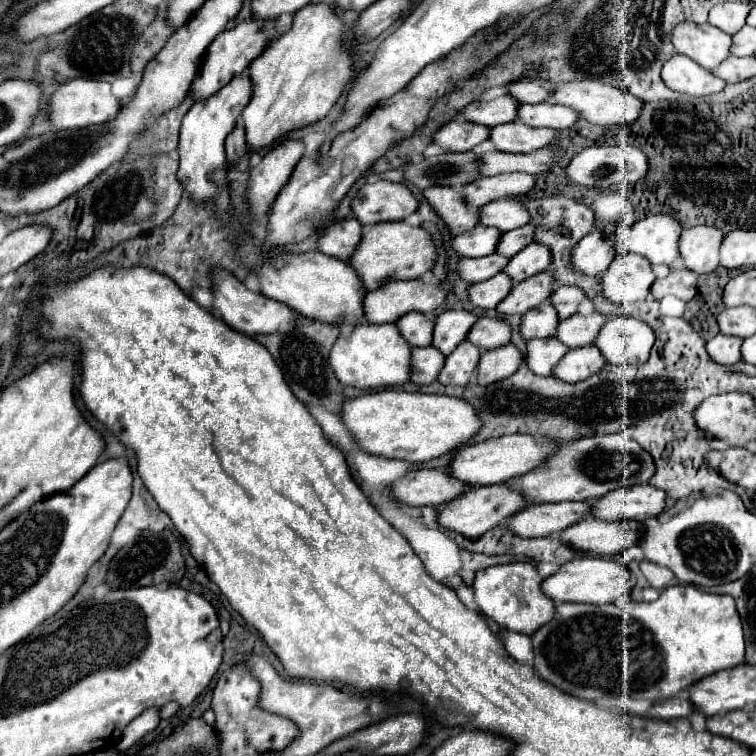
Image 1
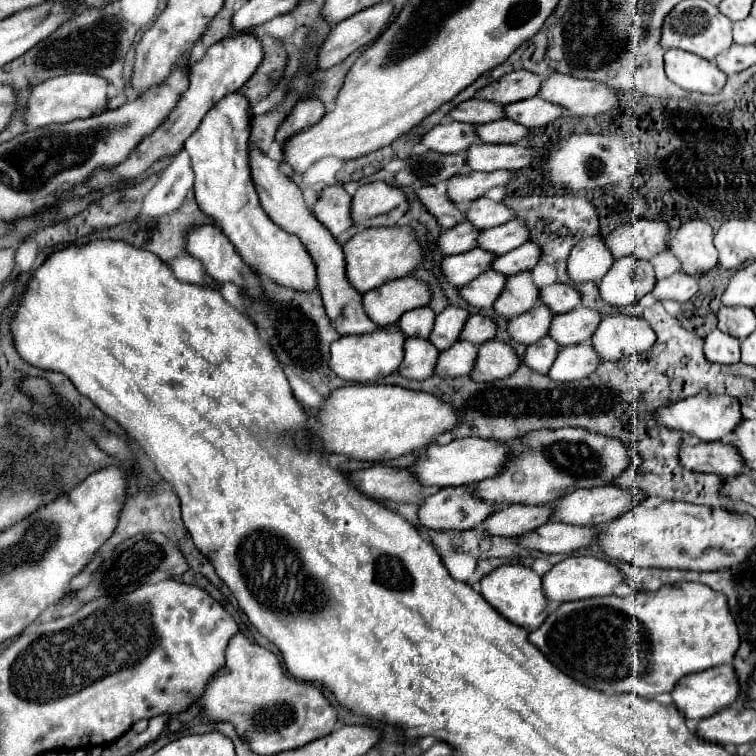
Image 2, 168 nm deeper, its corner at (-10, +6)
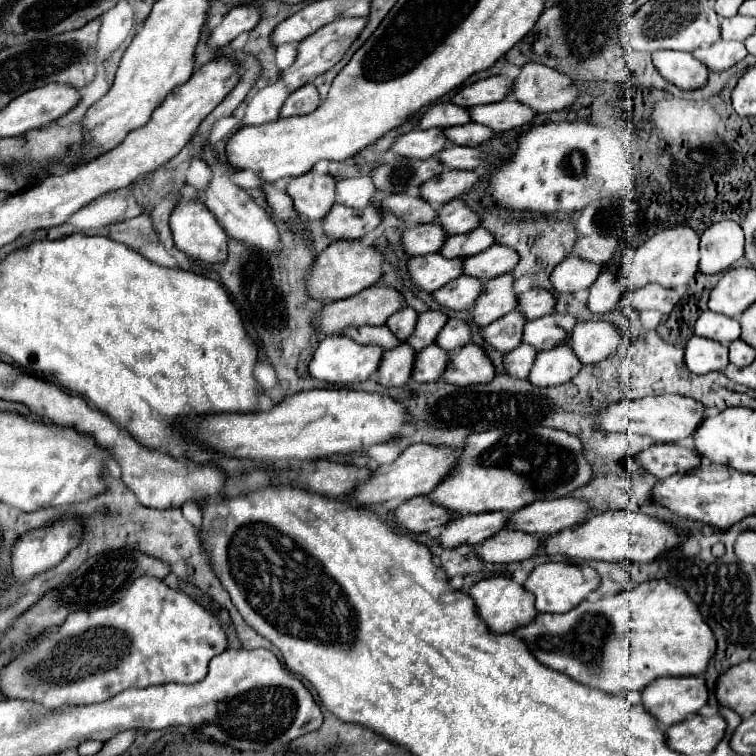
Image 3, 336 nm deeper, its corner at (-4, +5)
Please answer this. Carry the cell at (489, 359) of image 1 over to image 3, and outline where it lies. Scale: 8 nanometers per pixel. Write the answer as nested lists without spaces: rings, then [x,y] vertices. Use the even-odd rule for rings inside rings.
[[[468,343],[450,355],[442,381],[450,385],[476,385],[482,381],[490,381],[490,377],[494,377],[490,359],[478,345]]]

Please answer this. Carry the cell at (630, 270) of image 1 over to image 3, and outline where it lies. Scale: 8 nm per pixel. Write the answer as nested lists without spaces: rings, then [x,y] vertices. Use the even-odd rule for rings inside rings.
[[[602,271],[598,279],[590,285],[588,295],[588,309],[596,315],[612,311],[622,297],[622,289],[616,283],[616,275],[612,271]]]

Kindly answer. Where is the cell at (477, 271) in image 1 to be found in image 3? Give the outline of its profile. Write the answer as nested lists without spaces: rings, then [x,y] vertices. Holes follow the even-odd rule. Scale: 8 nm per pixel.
[[[440,253],[412,257],[406,267],[412,283],[426,293],[434,293],[454,277],[462,275],[462,259],[446,259]]]

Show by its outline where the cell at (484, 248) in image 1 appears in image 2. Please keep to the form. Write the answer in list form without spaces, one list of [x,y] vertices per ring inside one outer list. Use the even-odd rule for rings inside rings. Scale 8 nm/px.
[[[464,220],[456,228],[442,232],[442,236],[438,238],[438,248],[444,254],[462,254],[474,250],[478,246],[478,234],[480,230],[476,230],[468,220]]]

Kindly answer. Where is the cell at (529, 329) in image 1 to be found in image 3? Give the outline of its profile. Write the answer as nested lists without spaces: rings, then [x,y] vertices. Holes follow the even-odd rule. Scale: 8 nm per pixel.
[[[512,311],[508,315],[496,319],[494,323],[486,325],[482,329],[482,337],[496,351],[508,353],[510,349],[516,349],[522,343],[522,325],[524,323],[526,323],[526,319],[518,311]]]

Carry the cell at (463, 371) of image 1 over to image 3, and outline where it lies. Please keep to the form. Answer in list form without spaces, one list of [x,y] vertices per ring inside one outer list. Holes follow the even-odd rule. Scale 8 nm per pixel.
[[[428,345],[422,351],[416,353],[414,369],[412,369],[412,381],[416,383],[430,383],[438,381],[446,369],[448,353],[444,349],[438,349],[438,345]]]

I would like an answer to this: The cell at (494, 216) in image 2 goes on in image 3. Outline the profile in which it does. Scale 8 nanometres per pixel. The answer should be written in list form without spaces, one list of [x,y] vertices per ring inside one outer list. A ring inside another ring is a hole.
[[[452,199],[446,205],[438,207],[436,223],[446,231],[446,235],[458,235],[478,227],[478,217],[464,205],[464,201]]]

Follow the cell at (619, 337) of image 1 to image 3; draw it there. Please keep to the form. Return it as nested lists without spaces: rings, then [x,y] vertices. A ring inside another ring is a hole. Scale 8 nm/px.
[[[588,321],[576,323],[568,345],[582,365],[592,365],[610,357],[620,341],[622,333],[618,333],[616,325],[606,321]]]

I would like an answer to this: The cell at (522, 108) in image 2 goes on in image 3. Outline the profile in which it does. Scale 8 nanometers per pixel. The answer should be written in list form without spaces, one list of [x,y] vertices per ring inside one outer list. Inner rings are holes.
[[[504,99],[500,103],[490,103],[490,105],[476,105],[470,107],[468,113],[474,123],[486,125],[496,133],[522,127],[534,117],[534,111],[530,111],[530,107],[512,99]]]

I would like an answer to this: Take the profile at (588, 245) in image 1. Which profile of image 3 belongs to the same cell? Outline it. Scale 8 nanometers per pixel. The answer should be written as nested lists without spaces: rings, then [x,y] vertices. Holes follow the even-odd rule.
[[[568,255],[550,275],[550,283],[558,293],[576,293],[588,289],[600,273],[600,265],[590,265],[580,257]]]

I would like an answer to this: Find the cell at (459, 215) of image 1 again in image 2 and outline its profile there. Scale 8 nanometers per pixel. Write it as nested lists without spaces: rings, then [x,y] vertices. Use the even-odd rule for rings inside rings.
[[[424,186],[416,192],[416,196],[422,200],[422,204],[438,218],[440,226],[444,230],[454,228],[460,220],[464,220],[464,212],[456,208],[456,204],[448,198],[448,194],[440,192],[436,186]]]

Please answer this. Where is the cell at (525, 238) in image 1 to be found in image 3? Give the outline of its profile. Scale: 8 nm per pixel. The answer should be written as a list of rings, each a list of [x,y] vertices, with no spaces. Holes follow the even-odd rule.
[[[476,227],[470,233],[446,237],[446,241],[438,253],[448,259],[470,257],[470,255],[476,255],[476,253],[488,249],[492,243],[494,243],[494,237],[490,237],[490,233],[486,233],[486,229]]]

